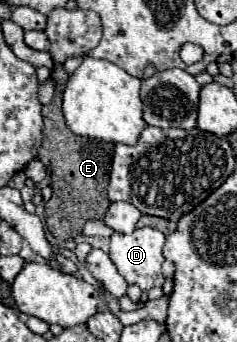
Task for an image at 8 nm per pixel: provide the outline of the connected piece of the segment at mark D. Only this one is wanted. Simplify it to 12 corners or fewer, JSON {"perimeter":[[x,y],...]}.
{"perimeter":[[113,233],[109,255],[129,285],[161,287],[165,235]]}

